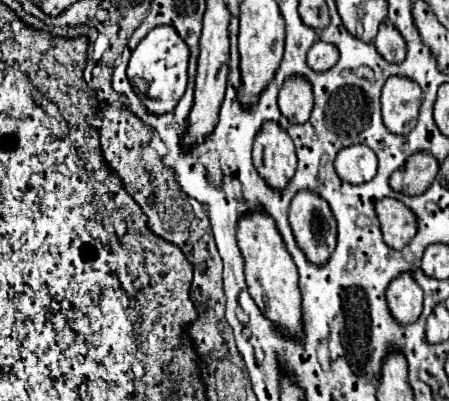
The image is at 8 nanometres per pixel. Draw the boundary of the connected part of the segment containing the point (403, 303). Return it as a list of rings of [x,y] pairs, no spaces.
[[[401,272],[387,288],[387,302],[399,324],[411,324],[423,310],[423,288],[415,282],[411,272]]]

